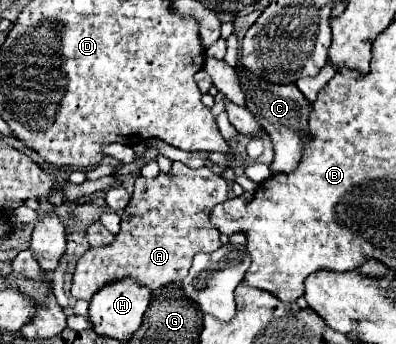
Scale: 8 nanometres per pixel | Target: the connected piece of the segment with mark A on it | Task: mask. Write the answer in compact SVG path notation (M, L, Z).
M173 162L171 170L161 172L157 178L137 176L131 202L121 214L121 232L111 244L89 248L77 260L71 294L91 300L101 286L121 278L133 278L151 290L181 282L197 252L213 252L221 246L221 234L209 222L209 214L213 206L229 198L227 194L227 180L213 174L207 166L193 170L181 162Z

